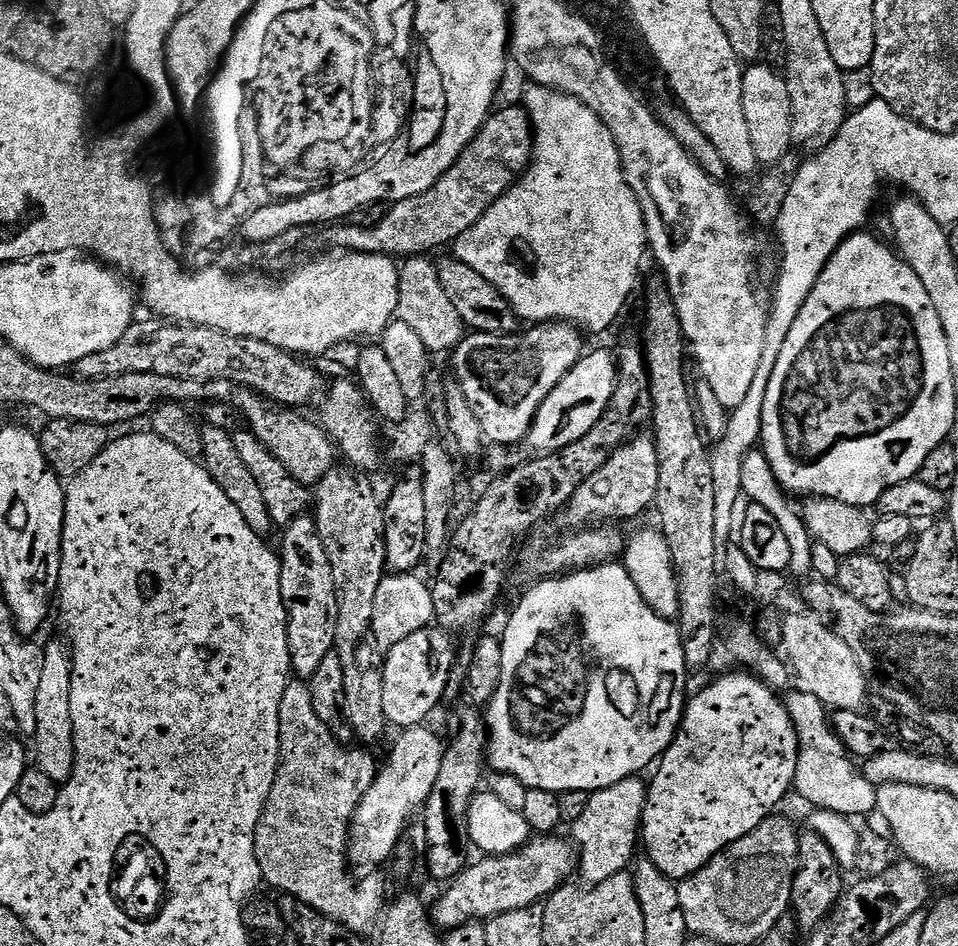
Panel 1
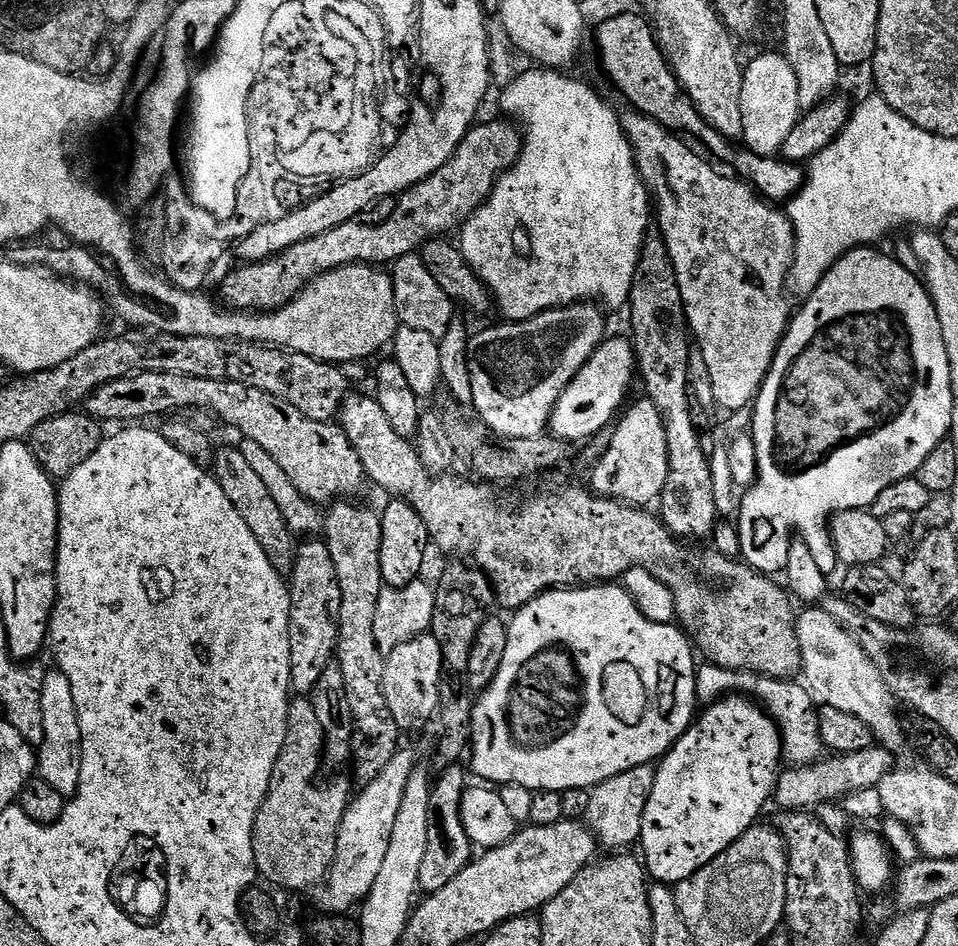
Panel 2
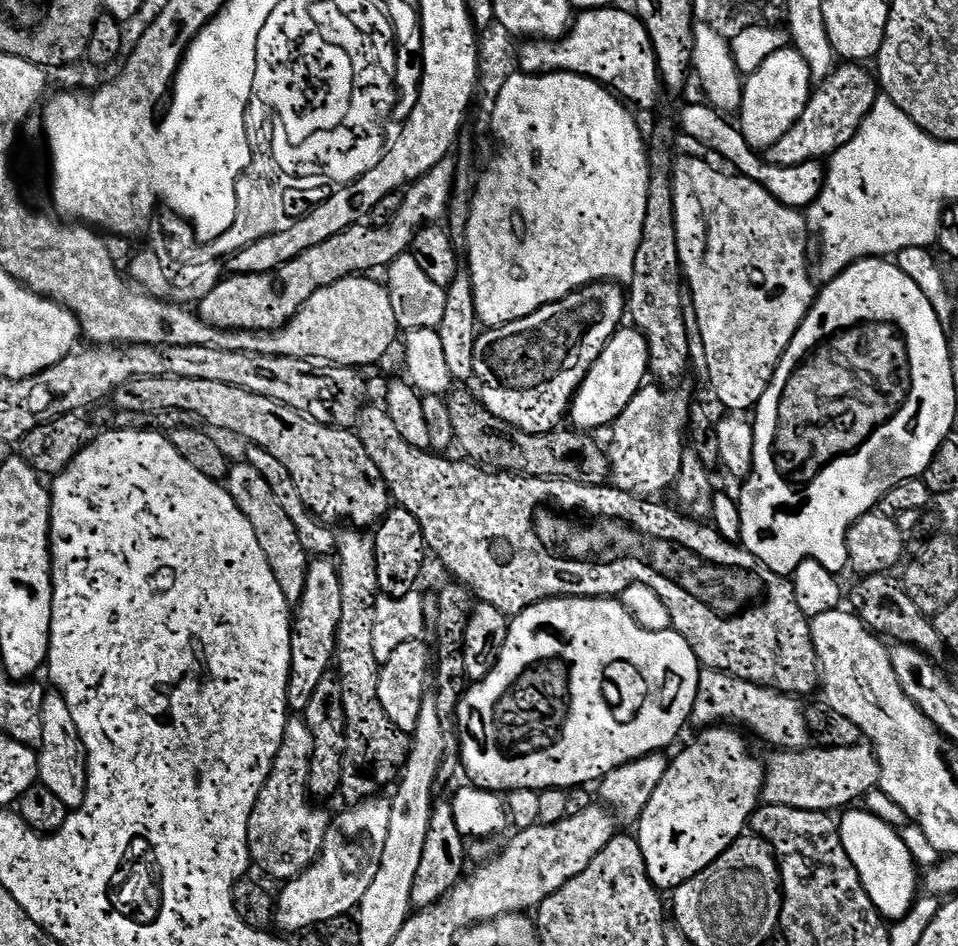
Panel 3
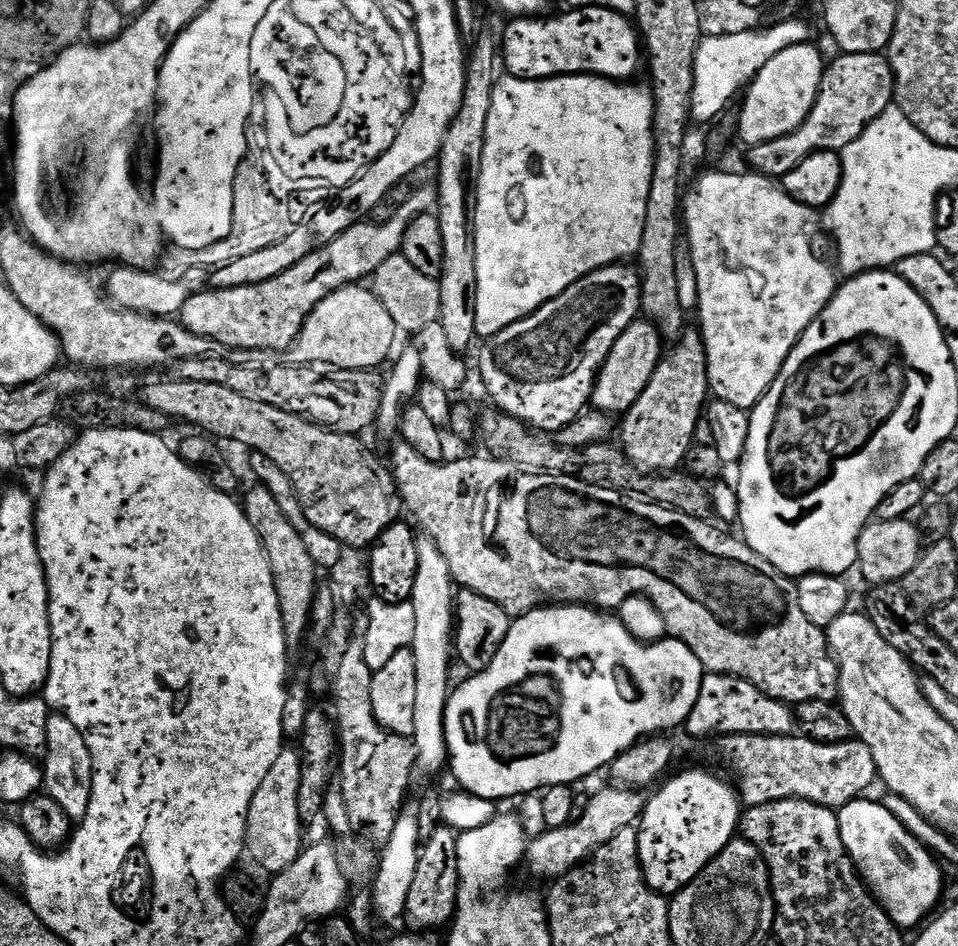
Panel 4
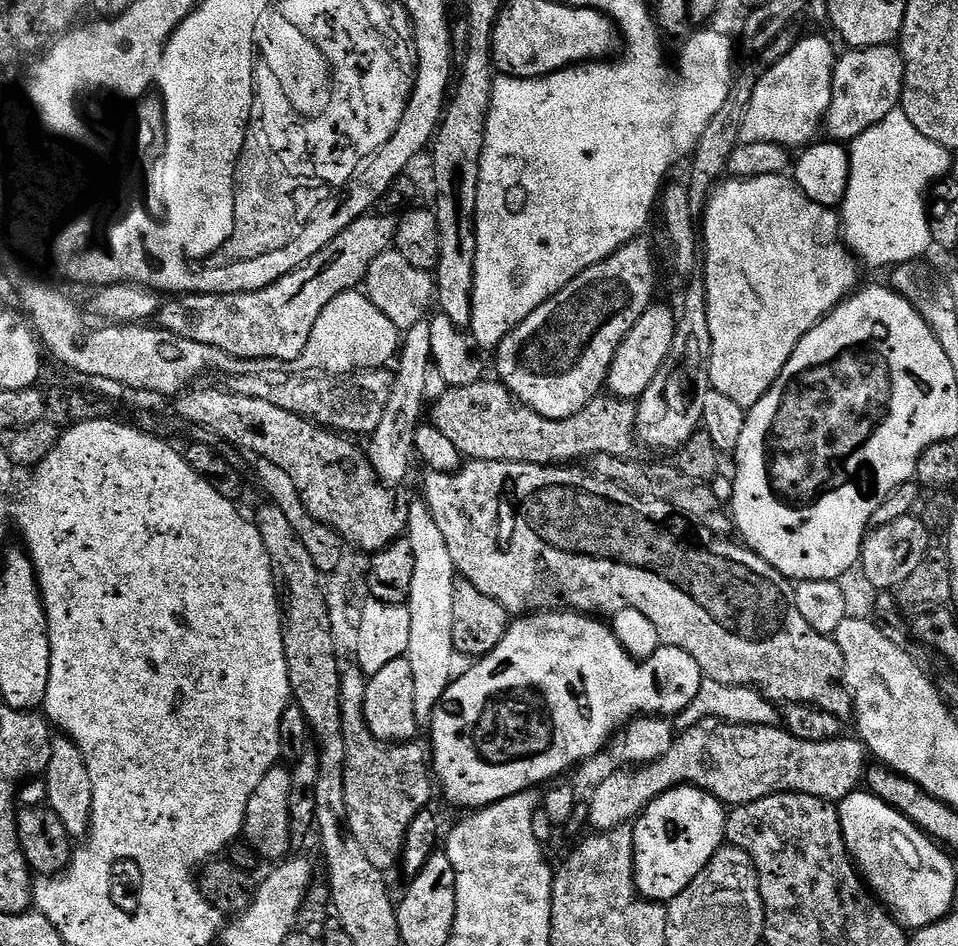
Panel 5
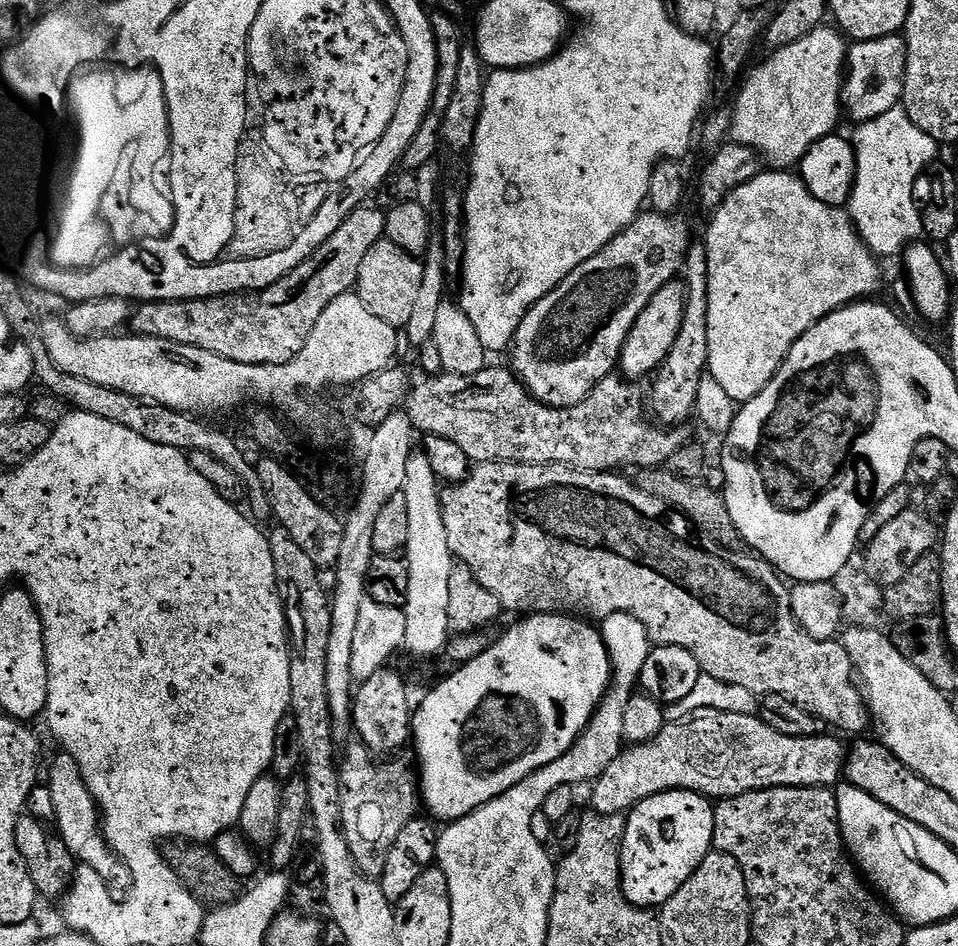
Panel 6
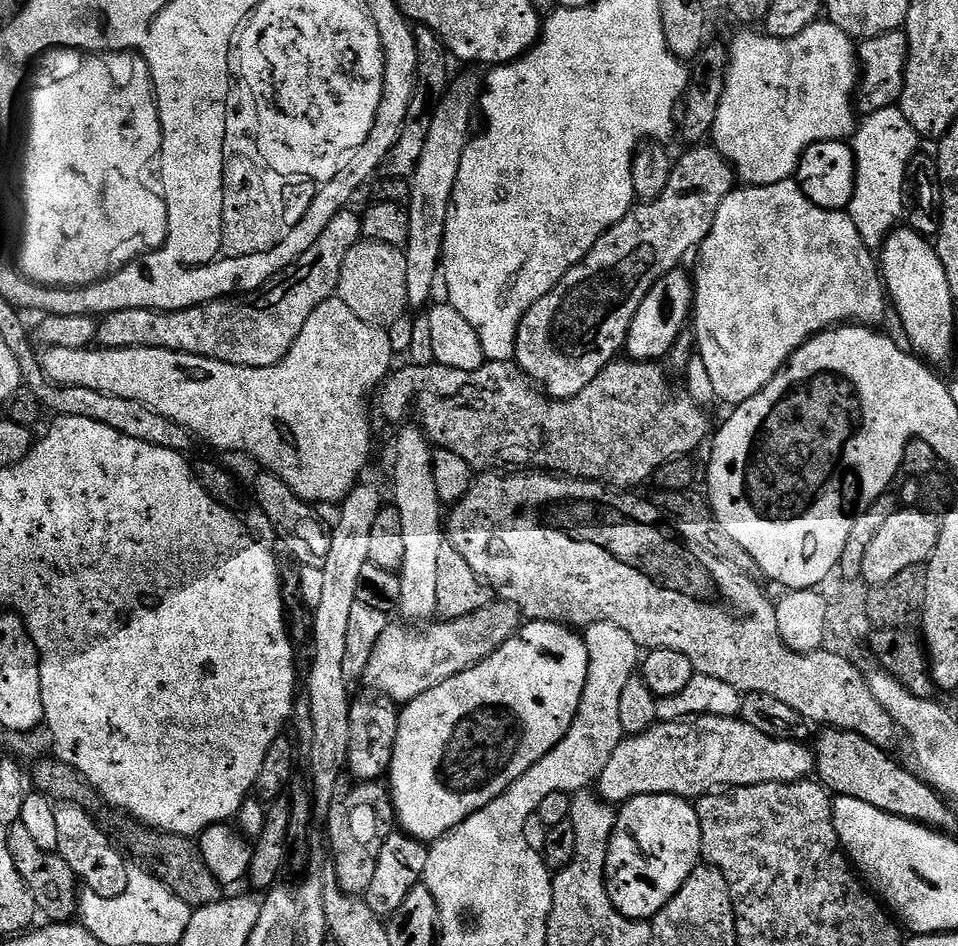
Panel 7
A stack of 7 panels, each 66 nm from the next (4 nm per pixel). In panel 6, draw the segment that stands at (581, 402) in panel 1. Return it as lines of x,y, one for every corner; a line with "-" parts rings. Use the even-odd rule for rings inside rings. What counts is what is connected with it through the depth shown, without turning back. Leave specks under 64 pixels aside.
669,282
663,284
647,301
648,304
631,321
628,338
620,355
619,371
629,381
636,382
639,376
648,376
665,363
682,330
683,315
686,314
688,293
683,283

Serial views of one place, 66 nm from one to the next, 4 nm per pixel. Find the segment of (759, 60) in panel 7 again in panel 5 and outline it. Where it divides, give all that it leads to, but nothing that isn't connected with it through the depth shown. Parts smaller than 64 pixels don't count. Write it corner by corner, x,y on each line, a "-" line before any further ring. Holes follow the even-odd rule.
826,37
797,39
793,49
758,82
748,109
745,110
740,140
746,144
774,142
789,150
807,145
813,139
811,136
821,131
824,116
828,112
832,97
832,71
837,59
838,52
832,49

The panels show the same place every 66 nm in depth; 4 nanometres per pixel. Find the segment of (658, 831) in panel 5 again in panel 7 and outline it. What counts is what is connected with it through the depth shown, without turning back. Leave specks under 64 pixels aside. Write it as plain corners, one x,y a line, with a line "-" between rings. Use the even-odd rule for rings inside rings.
639,796
623,805
618,816
622,830
612,837
610,851
611,867
617,868
610,876
617,891
613,901
622,915
651,921
696,871
701,863
700,847
706,844
706,828
700,825
700,816
692,804
683,796

